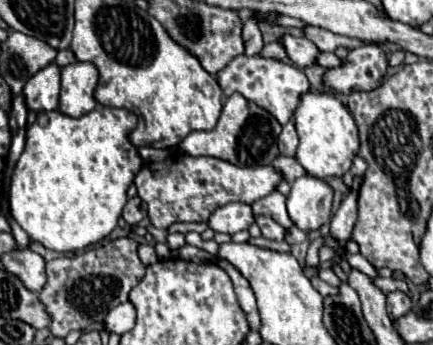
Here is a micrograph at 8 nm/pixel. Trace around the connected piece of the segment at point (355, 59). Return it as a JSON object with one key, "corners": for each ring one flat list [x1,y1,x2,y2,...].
{"corners":[[378,45,358,47,350,51,344,65,330,69,324,75,324,83,340,93,370,91,382,83,386,67,388,59]]}

